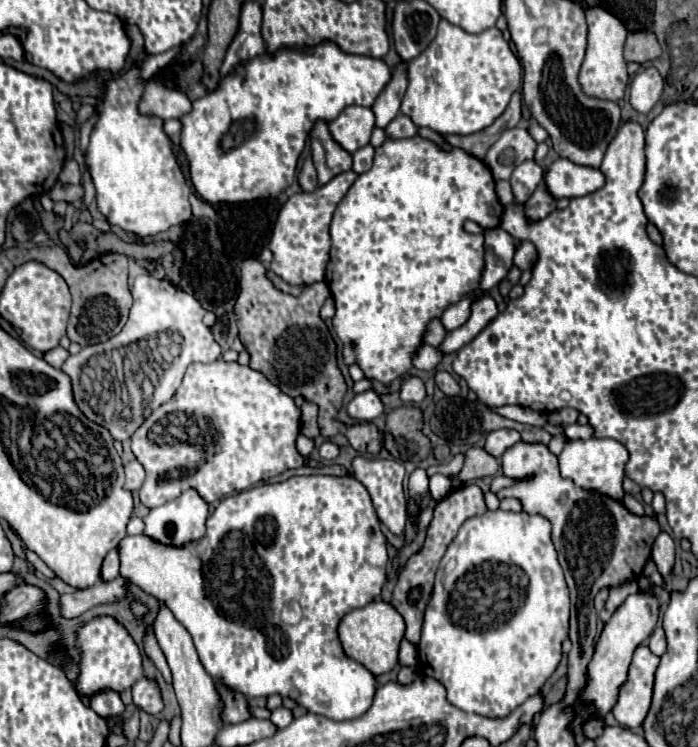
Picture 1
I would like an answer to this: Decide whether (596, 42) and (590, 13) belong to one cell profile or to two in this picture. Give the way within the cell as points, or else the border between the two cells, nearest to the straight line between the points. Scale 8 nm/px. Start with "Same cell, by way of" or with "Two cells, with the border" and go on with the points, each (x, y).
Same cell, by way of (602, 15)

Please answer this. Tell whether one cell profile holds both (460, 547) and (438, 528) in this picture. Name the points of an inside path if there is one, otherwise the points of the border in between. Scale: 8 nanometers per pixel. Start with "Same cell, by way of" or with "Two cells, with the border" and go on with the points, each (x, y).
Two cells, with the border (445, 554), (449, 544), (457, 536), (459, 528), (469, 518), (480, 516), (488, 509)

